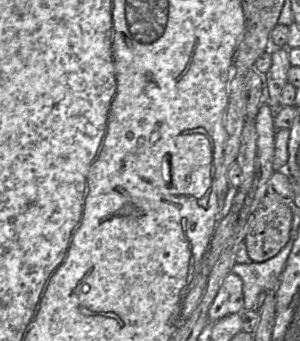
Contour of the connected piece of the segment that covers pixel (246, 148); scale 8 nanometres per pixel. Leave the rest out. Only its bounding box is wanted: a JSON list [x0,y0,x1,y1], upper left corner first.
[236,119,257,193]

